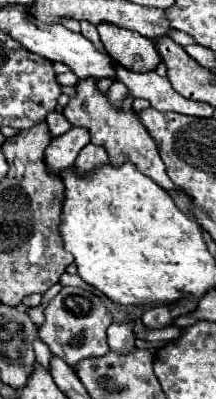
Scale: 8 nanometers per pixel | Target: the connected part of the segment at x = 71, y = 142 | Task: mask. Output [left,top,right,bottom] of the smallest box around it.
[44,127,90,175]

